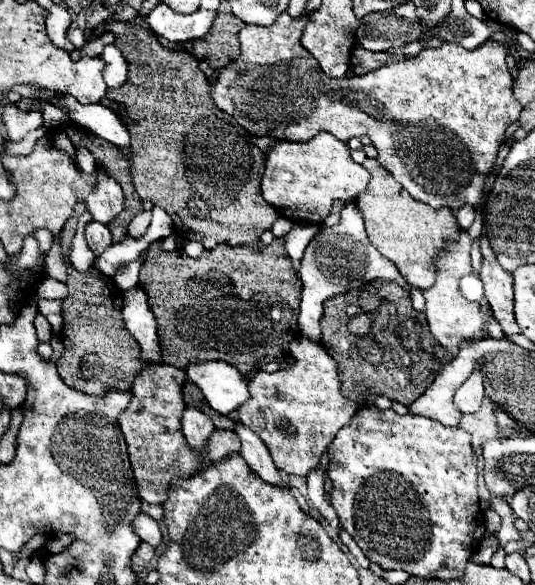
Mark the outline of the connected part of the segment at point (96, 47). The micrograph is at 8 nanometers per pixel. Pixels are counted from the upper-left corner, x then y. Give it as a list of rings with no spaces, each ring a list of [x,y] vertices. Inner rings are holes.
[[[110,31],[104,33],[102,37],[96,37],[96,39],[88,41],[80,51],[78,51],[78,49],[72,51],[70,57],[72,57],[72,59],[82,59],[84,55],[86,55],[86,57],[98,57],[98,55],[102,53],[102,49],[104,49],[108,43],[114,43],[114,35],[112,35]]]

